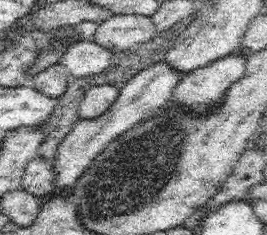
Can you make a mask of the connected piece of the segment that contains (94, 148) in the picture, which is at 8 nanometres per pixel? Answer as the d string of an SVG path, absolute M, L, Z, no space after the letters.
M158 61L148 68L142 68L135 75L130 74L128 80L120 86L116 102L111 104L104 114L100 114L98 118L81 118L64 136L53 161L56 180L54 180L54 190L49 194L57 192L58 188L66 190L74 187L80 175L92 164L92 160L96 156L100 156L100 152L112 140L116 140L120 134L132 130L144 118L150 118L150 114L154 114L158 108L167 106L168 100L173 95L173 90L182 76L184 76L183 72L172 69L166 61Z

